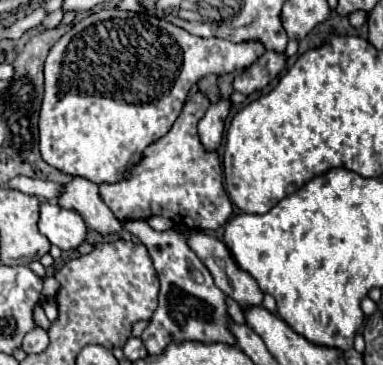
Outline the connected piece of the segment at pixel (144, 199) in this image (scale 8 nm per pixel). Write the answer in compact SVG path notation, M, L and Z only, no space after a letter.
M198 91L184 103L182 113L170 127L166 135L150 143L142 159L130 169L128 177L118 183L102 183L102 201L120 219L148 219L152 215L162 215L188 229L218 229L232 215L232 203L222 185L222 167L216 151L206 151L198 139L196 125L210 101Z

